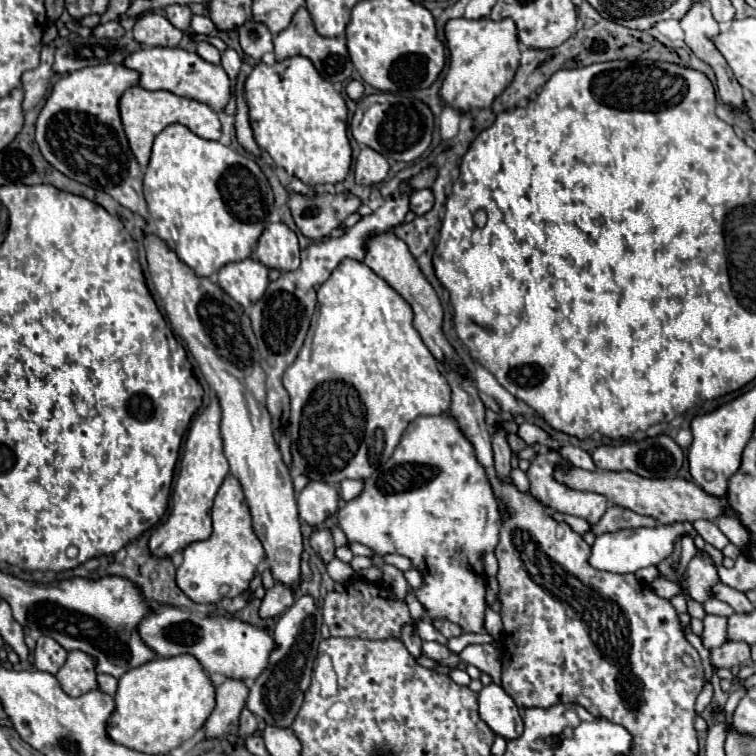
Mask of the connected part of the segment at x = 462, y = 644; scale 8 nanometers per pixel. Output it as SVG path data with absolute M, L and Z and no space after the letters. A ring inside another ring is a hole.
M483 631L480 633L462 633L459 637L451 638L448 640L447 647L451 652L459 654L469 644L485 644L493 643L494 640L487 632Z

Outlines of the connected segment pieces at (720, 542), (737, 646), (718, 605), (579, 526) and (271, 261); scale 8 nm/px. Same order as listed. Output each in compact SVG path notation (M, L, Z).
M698 520L694 522L694 528L698 530L698 534L708 544L712 544L714 548L724 548L728 544L728 538L718 530L718 526L714 522L704 522L704 520Z
M732 642L718 646L712 650L712 666L716 668L732 668L740 666L750 658L750 644L746 642Z
M714 596L710 600L706 600L702 606L704 606L706 614L718 614L718 616L726 616L726 618L734 614L734 608L730 604L726 604L726 602L722 602L722 600L714 598Z
M546 508L554 518L558 518L558 520L562 520L562 522L566 522L566 524L570 524L578 534L586 534L586 532L590 532L590 524L588 522L584 522L582 518L576 518L576 516L568 516L568 514L560 514L560 512L552 512L550 508Z
M282 222L268 224L258 240L254 256L268 268L292 272L300 266L300 246L296 234Z

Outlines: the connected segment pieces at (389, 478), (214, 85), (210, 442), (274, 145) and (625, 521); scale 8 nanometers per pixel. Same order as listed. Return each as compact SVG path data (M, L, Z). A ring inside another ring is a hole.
M420 416L410 422L394 454L364 480L362 492L338 510L338 526L348 542L360 542L380 556L402 554L410 558L424 578L424 586L416 590L416 596L426 606L428 616L432 620L446 618L456 622L466 632L480 632L484 628L486 574L482 554L498 544L500 524L498 504L494 502L486 472L474 456L474 446L466 442L458 424L448 416Z
M148 48L130 54L124 66L140 72L140 86L146 90L168 90L184 98L198 100L208 104L216 112L224 112L226 104L230 102L230 78L222 66L210 64L202 60L196 52L188 52L182 48Z
M214 396L208 408L200 416L196 416L190 424L186 444L184 444L184 456L180 462L178 482L172 494L172 512L168 520L162 522L150 538L150 550L154 556L172 556L174 552L184 550L190 542L206 540L212 534L210 508L222 480L228 476L228 460L222 452L220 414L222 410L220 410L218 398Z
M294 56L272 66L254 66L246 78L246 102L254 138L278 168L284 168L308 186L336 184L346 178L352 164L346 130L348 108L340 92L318 74L308 58Z
M612 504L612 506L608 506L606 514L602 516L602 520L592 526L592 532L598 536L598 534L604 534L604 532L616 532L616 530L640 528L640 526L656 526L656 520L650 518L650 516L634 514L628 508Z

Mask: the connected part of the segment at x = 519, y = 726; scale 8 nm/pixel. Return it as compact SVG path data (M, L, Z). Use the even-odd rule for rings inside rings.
M498 684L484 686L480 690L480 718L490 726L490 730L504 740L514 740L520 738L524 732L524 722L522 716L514 704L514 700L500 688Z

